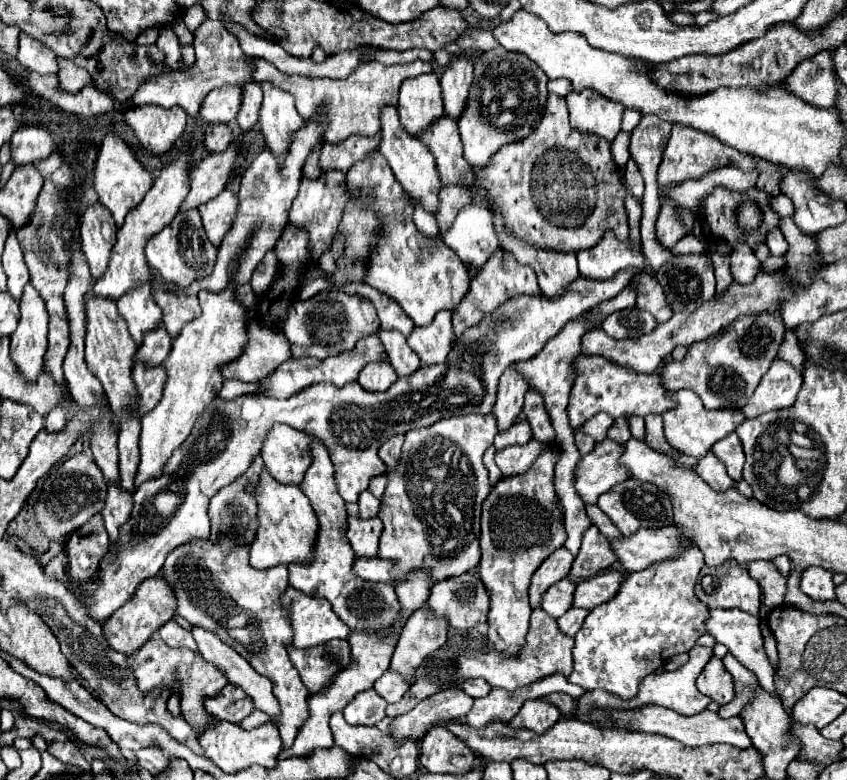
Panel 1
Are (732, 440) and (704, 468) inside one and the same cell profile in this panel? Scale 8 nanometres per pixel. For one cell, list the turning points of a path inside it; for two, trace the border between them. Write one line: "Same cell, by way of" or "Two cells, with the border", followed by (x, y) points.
Two cells, with the border (712, 452), (721, 463), (724, 463), (727, 473), (736, 482)

